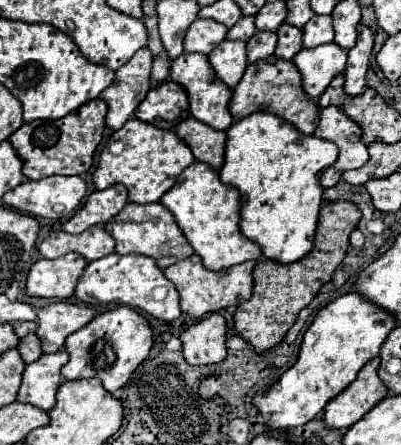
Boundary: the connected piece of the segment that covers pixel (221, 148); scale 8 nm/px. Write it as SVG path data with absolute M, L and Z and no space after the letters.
M195 118L183 120L177 128L175 134L181 140L187 140L187 146L191 148L193 156L199 162L207 162L211 168L219 170L223 166L223 156L225 156L225 132L215 130Z

